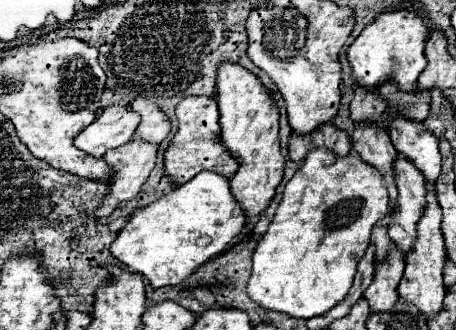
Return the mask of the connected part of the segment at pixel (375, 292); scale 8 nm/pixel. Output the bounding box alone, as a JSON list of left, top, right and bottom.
[364,243,404,311]

